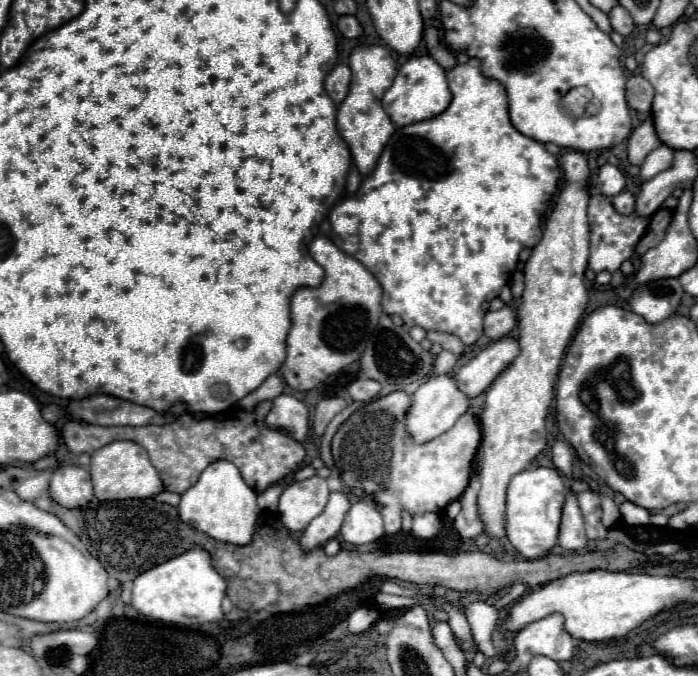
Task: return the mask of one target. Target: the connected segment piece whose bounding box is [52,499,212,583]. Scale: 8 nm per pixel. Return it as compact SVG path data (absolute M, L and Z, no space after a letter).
M94 499L92 505L82 509L64 509L58 503L52 503L52 509L64 521L64 525L82 539L86 549L104 565L108 575L120 583L132 581L146 569L152 569L154 565L188 551L190 545L200 545L212 553L212 539L180 521L176 507L158 503L154 499Z

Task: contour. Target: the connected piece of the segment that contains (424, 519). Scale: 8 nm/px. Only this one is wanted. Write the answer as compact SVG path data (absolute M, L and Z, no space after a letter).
M436 513L416 515L412 523L412 533L420 539L432 539L440 531L440 517Z

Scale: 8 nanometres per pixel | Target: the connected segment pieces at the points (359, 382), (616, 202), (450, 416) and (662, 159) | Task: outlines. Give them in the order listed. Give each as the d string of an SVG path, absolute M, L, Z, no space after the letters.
M356 379L356 381L352 381L348 385L350 397L354 401L364 401L364 403L376 399L378 393L380 393L380 389L382 389L382 385L378 381L374 381L374 379Z
M628 191L618 193L618 197L616 195L612 197L614 209L618 209L618 213L622 213L622 215L632 215L634 213L634 201L636 201L634 195L628 193Z
M432 375L414 395L412 395L412 407L406 415L406 431L416 443L426 443L444 431L448 431L456 419L468 409L470 397L458 389L458 383L454 375Z
M660 145L658 149L654 149L654 153L650 153L650 157L646 157L646 161L640 165L640 181L648 181L654 175L666 171L672 165L674 159L674 149L670 149L668 145Z

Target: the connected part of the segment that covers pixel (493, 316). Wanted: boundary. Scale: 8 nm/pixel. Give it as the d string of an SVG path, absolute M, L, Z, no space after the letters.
M504 305L498 311L488 311L486 319L484 319L484 333L492 339L498 341L502 337L506 337L516 325L516 315L512 311L512 307Z

